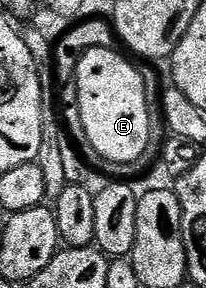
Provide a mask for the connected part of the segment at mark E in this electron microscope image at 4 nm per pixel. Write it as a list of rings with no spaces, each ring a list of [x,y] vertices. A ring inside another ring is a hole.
[[[89,49],[75,61],[75,103],[83,119],[83,131],[87,131],[91,147],[95,147],[103,159],[111,159],[111,163],[137,161],[151,144],[145,77],[128,59],[117,49]]]

